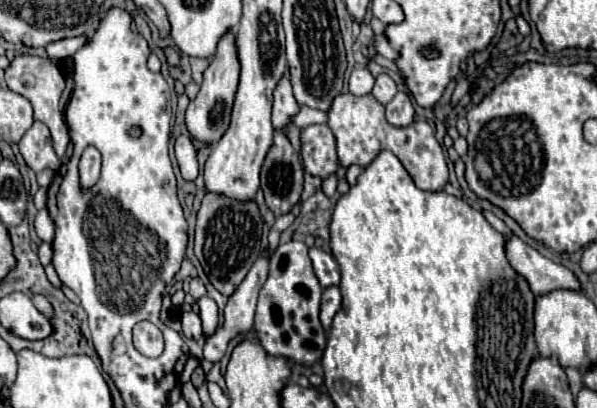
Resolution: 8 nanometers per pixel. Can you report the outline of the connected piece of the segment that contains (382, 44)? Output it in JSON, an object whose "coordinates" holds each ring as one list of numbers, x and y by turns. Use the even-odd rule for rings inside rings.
{"coordinates":[[377,36,377,50,379,50,379,54,381,54,381,56,385,56,385,58,389,58,389,60,397,60,397,58,399,58,399,54,389,46,387,38]]}

